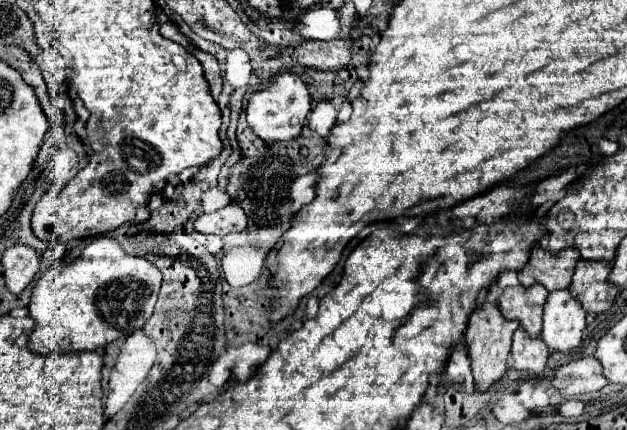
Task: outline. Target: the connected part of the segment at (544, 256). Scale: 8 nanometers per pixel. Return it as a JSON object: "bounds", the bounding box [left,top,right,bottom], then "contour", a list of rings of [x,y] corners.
{"bounds":[519,244,579,292],"contour":[[[539,244],[531,250],[531,258],[525,268],[519,272],[519,282],[523,286],[543,284],[549,292],[565,290],[571,284],[575,264],[579,260],[575,248],[563,248],[559,254],[549,254]]]}

